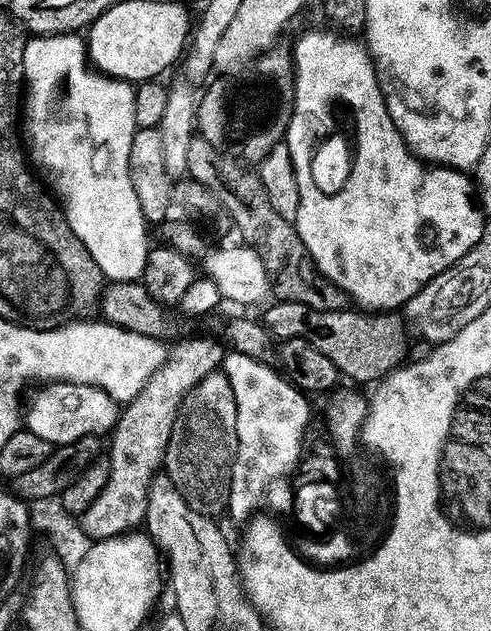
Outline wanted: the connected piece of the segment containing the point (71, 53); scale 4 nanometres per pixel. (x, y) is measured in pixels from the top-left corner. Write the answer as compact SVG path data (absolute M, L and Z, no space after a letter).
M82 35L35 36L28 39L25 50L25 144L30 159L36 165L39 163L47 167L55 183L54 195L66 211L73 234L81 238L85 250L89 250L104 277L117 283L142 281L149 255L149 225L129 174L129 150L133 150L133 138L137 131L135 94L136 89L127 81L104 76L92 67L89 48Z

